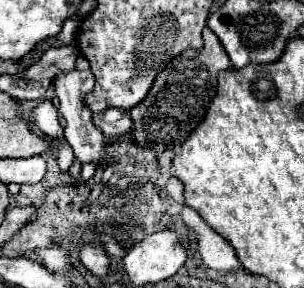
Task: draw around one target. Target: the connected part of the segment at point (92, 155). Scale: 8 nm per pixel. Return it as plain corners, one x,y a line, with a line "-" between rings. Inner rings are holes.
70,70
70,72
58,72
58,76
52,78
52,86
56,90
56,96
60,98
60,108
58,112
64,116
66,120
66,128
64,128
64,136
68,140
68,144
72,146
74,150
74,156
82,162
100,162
104,156
106,156
106,142
104,142
104,136
102,132
92,124
90,116
92,112
86,108
84,104
84,96
94,88
94,76
90,70
86,72
80,72
80,70

